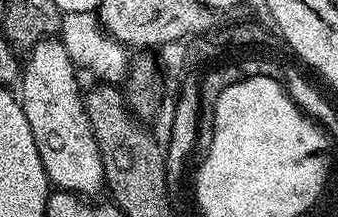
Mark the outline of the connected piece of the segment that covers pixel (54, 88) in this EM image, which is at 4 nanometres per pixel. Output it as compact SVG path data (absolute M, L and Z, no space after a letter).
M57 37L42 38L38 40L33 47L31 47L24 58L24 82L26 78L26 87L23 88L22 94L20 93L20 101L24 108L24 116L28 116L28 128L32 128L32 140L36 140L36 152L40 152L40 160L44 164L44 172L48 176L51 187L58 190L66 190L70 194L79 196L94 196L90 194L103 193L106 185L106 173L104 172L104 164L102 163L102 153L98 147L96 136L92 132L92 124L86 115L86 107L84 105L83 95L78 94L78 78L74 62L68 56L68 48L64 48L64 44Z

